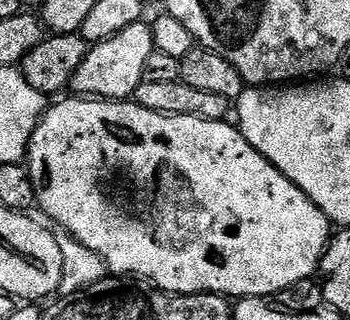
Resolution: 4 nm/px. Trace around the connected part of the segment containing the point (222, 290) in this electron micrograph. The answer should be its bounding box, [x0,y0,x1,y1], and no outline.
[25,99,333,299]

